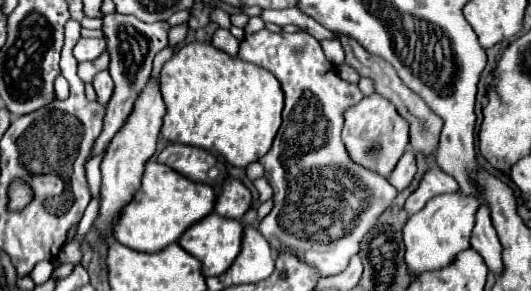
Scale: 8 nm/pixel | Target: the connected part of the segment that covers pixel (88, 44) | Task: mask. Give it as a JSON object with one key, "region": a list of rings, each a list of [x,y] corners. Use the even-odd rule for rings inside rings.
{"region":[[[81,38],[73,50],[77,62],[85,62],[85,60],[95,60],[99,58],[103,52],[107,50],[105,42],[101,38]]]}

